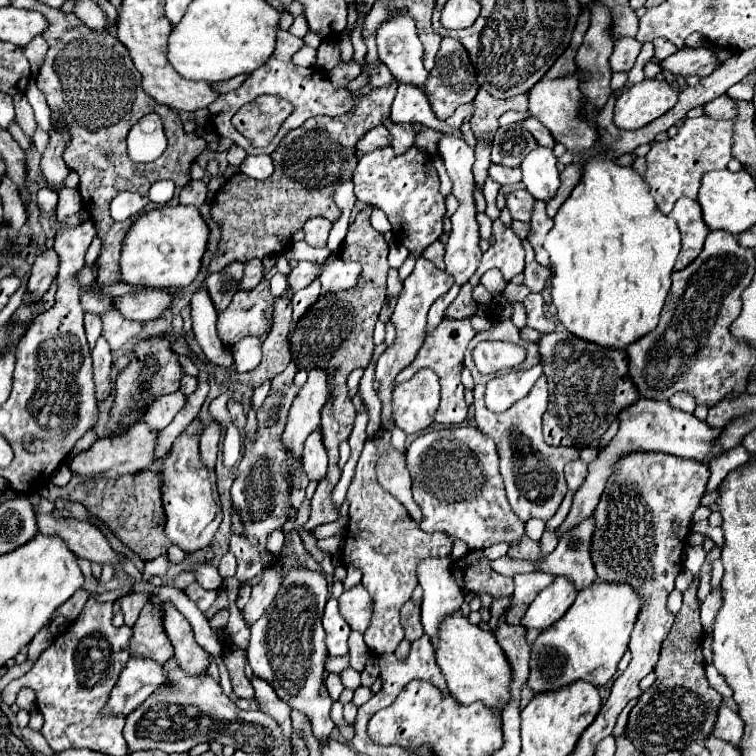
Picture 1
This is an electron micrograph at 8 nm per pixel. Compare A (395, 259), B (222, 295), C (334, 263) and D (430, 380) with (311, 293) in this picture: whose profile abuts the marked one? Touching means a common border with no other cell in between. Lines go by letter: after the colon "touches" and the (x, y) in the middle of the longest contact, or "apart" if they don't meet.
A: apart
B: apart
C: touches (320, 284)
D: apart

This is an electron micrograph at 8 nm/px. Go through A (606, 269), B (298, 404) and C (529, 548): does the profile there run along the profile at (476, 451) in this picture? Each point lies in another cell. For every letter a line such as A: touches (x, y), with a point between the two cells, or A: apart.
A: apart
B: apart
C: touches (518, 542)

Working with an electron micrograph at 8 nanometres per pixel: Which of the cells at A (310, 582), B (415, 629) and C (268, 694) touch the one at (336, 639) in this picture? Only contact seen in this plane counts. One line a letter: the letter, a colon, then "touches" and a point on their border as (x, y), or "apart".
A: touches (323, 627)
B: apart
C: apart

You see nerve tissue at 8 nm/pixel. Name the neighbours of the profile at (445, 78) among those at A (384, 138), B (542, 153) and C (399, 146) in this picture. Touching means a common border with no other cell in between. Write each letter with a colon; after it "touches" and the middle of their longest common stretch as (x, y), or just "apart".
A: apart
B: apart
C: apart

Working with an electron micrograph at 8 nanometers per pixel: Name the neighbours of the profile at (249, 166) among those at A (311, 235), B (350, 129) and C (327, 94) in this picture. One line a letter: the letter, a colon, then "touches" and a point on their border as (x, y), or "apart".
A: apart
B: touches (260, 179)
C: touches (259, 154)

